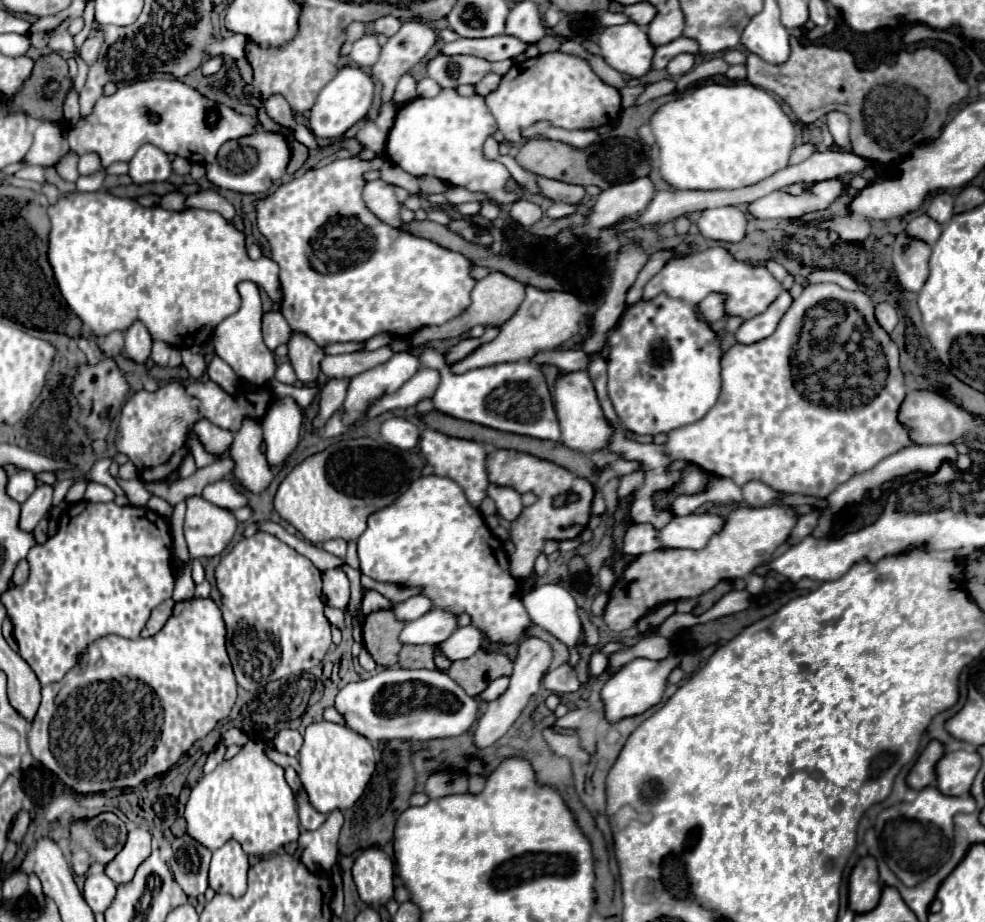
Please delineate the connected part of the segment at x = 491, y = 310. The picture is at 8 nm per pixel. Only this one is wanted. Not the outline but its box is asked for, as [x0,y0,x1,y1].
[412,272,526,346]

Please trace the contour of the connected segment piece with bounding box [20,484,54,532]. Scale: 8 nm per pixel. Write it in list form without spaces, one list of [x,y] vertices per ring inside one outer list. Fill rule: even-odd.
[[[48,484],[38,486],[36,492],[22,504],[22,514],[20,514],[20,528],[22,530],[30,532],[36,528],[36,524],[42,520],[42,516],[52,506],[52,492],[54,492],[54,488]]]

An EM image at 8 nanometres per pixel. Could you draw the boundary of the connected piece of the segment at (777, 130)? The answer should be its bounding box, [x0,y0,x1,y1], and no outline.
[648,82,794,190]

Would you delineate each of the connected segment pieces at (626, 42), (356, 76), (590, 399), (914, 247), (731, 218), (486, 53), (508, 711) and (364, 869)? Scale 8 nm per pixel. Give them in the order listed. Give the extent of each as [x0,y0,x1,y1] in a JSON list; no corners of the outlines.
[[598,22,654,78],[310,66,374,136],[554,372,614,454],[892,232,930,292],[696,206,746,242],[442,36,528,62],[474,638,552,746],[352,848,394,906]]

